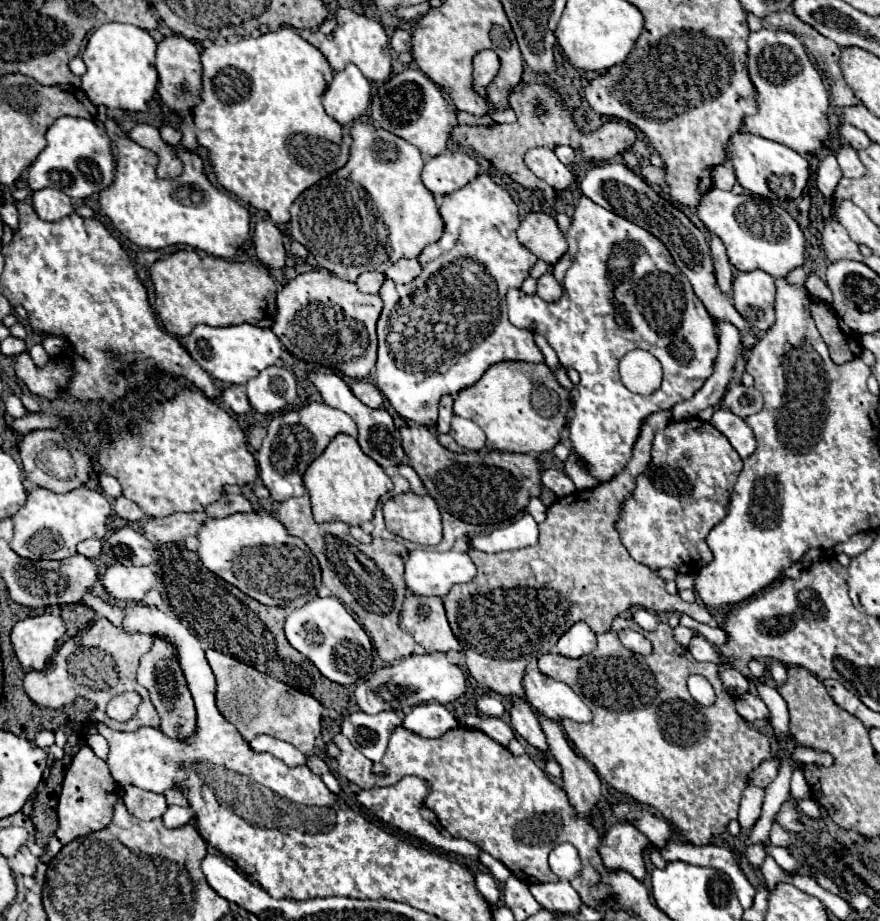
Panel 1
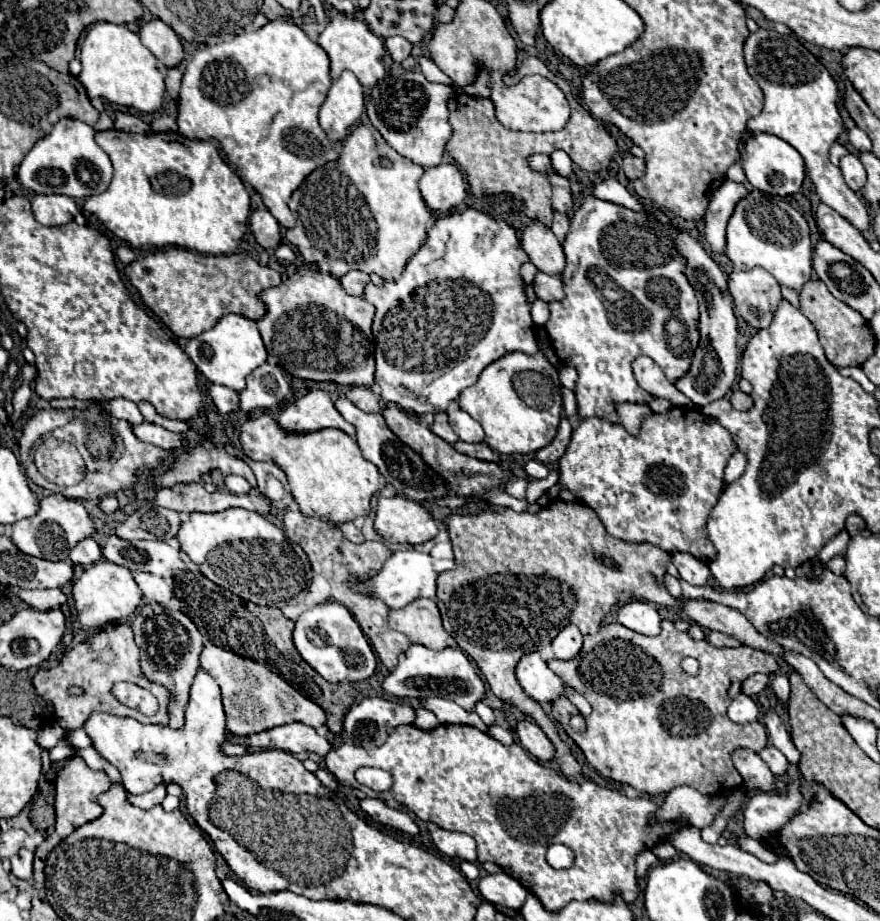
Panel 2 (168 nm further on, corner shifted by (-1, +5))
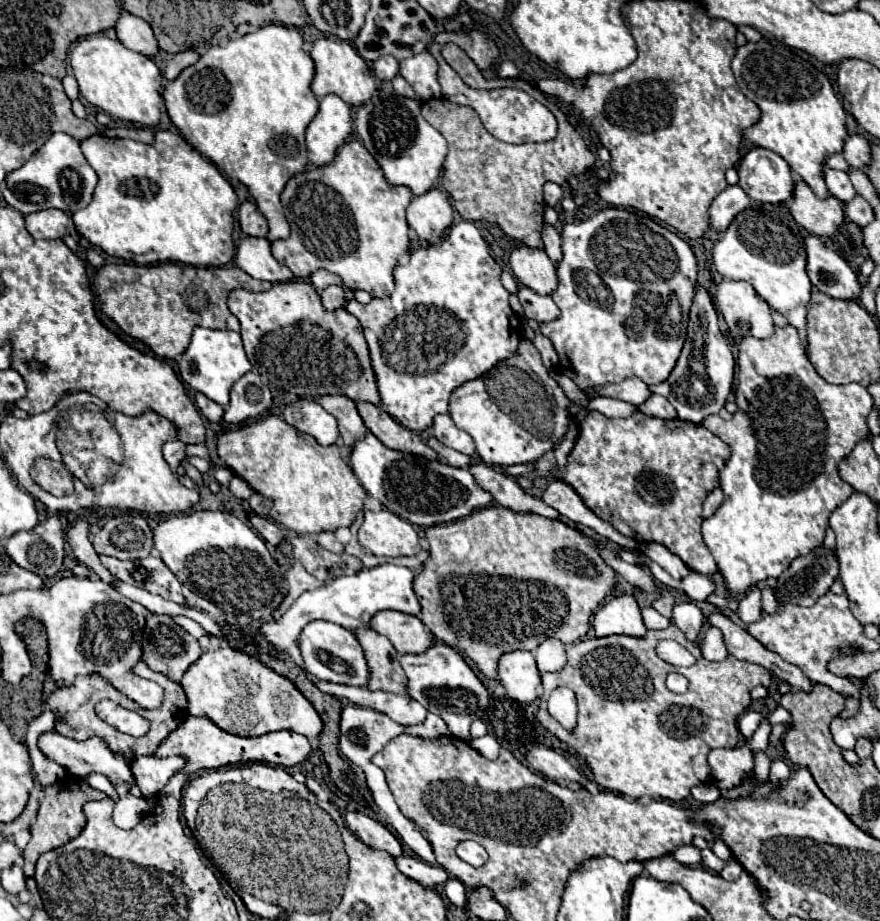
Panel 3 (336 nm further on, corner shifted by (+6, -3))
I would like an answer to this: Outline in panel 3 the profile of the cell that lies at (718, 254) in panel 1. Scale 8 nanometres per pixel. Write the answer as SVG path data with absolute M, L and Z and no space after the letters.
M732 185L726 187L710 205L708 215L710 215L710 227L716 233L726 231L726 227L730 225L730 221L744 211L750 205L750 197L740 189L740 185Z

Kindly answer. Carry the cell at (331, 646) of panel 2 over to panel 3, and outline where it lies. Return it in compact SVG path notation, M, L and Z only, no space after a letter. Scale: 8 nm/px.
M314 621L302 629L298 637L298 647L302 653L304 669L316 679L340 683L340 685L356 685L356 687L364 687L368 683L368 675L370 675L368 663L352 631L330 621Z

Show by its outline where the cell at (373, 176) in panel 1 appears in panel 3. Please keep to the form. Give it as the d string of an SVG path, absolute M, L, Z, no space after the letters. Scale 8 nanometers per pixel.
M350 141L338 147L332 163L312 167L294 175L282 191L282 205L290 223L292 235L272 243L272 255L278 263L286 265L296 277L308 279L314 271L326 269L338 275L348 289L364 289L372 297L388 297L395 289L393 270L398 257L410 249L410 225L406 223L406 207L410 205L412 191L408 187L390 187L382 175L378 161L362 147L360 141Z

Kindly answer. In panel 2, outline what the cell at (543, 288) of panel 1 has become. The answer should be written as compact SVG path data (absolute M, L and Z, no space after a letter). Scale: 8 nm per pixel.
M537 273L533 279L533 289L537 299L551 303L551 301L561 301L563 297L563 285L561 285L561 277L559 275L545 275L545 273Z

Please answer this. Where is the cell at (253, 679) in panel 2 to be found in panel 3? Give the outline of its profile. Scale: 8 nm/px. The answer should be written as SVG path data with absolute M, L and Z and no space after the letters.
M230 647L204 651L196 663L188 667L180 681L188 697L188 713L206 717L222 731L238 737L258 737L272 731L294 731L308 739L316 739L322 731L322 719L304 695L286 679Z

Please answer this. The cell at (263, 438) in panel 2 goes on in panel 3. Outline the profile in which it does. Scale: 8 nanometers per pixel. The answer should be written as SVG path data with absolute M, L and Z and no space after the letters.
M276 415L220 435L218 455L220 461L246 479L254 491L274 501L270 515L278 523L302 535L350 527L368 497L338 445L322 447L316 439L302 435Z

